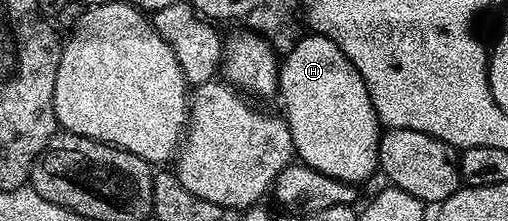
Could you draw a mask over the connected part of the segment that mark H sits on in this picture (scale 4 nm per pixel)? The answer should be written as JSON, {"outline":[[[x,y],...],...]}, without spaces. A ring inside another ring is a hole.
{"outline":[[[305,33],[297,45],[293,45],[293,49],[282,56],[277,95],[278,98],[283,98],[283,107],[287,110],[285,118],[295,142],[295,155],[307,167],[352,185],[360,185],[371,174],[376,174],[381,134],[379,118],[373,109],[373,101],[369,97],[369,89],[365,89],[361,73],[357,73],[353,61],[349,61],[349,57],[345,57],[345,53],[341,53],[341,49],[337,49],[329,37]]]}

